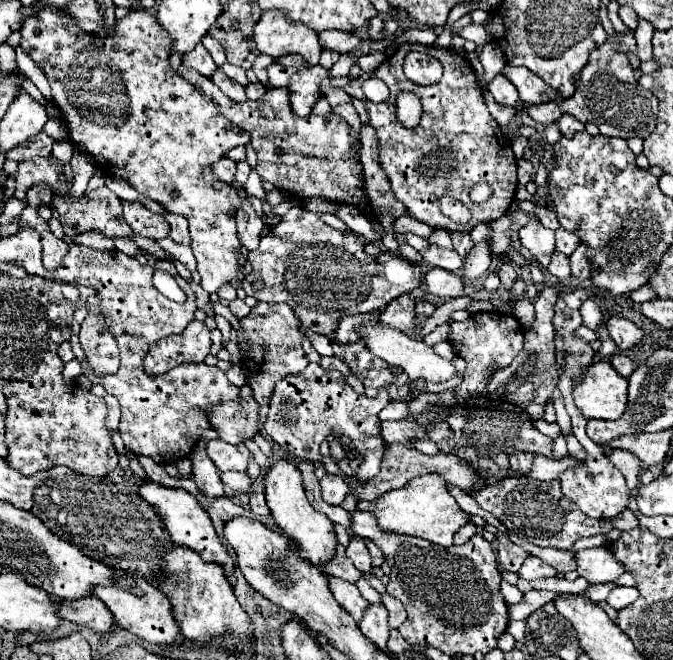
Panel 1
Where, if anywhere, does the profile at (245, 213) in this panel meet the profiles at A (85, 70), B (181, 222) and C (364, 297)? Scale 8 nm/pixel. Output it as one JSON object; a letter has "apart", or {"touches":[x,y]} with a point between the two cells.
{"A":{"touches":[236,213]},"B":"apart","C":{"touches":[257,247]}}

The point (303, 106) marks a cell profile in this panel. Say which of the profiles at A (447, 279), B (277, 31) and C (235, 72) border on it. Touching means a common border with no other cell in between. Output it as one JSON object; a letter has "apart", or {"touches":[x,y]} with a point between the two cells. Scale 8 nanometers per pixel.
{"A":"apart","B":{"touches":[301,58]},"C":"apart"}

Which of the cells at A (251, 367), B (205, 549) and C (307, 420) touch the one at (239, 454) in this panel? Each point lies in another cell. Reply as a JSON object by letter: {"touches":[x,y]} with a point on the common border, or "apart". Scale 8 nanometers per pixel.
{"A":"apart","B":"apart","C":"apart"}

